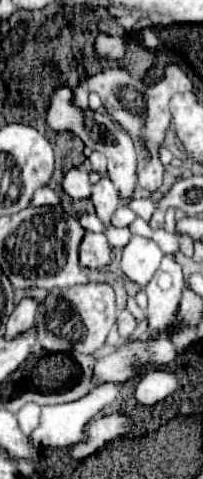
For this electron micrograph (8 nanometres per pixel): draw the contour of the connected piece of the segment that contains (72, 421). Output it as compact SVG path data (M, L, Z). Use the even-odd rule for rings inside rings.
M105 383L99 385L95 391L91 391L89 395L85 395L79 401L73 403L65 403L65 405L49 405L41 409L41 423L39 427L31 433L31 441L35 445L43 445L43 447L61 447L61 449L69 449L75 443L79 443L85 435L85 425L109 403L113 403L121 391L123 383Z

